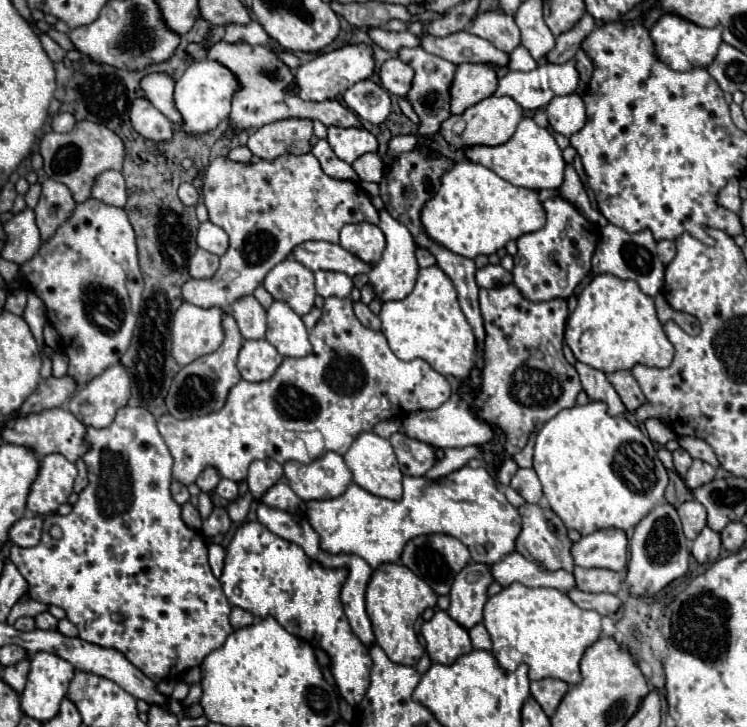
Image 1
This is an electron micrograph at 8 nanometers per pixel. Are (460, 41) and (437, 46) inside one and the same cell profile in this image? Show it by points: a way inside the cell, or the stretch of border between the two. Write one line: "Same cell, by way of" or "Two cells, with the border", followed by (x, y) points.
Same cell, by way of (448, 47)

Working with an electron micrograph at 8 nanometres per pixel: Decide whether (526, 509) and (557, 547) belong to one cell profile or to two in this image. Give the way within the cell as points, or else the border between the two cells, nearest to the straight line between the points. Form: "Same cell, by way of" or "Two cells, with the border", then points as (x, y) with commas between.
Same cell, by way of (542, 528)

